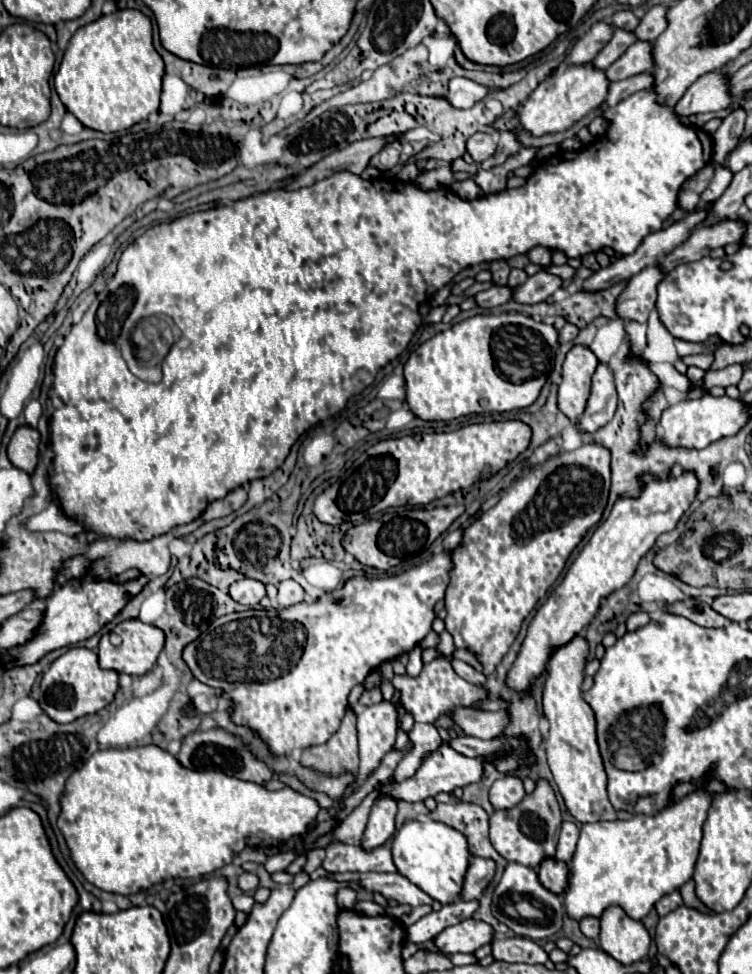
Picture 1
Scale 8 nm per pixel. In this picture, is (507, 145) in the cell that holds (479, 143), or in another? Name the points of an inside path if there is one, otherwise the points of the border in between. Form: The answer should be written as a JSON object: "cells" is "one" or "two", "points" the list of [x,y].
{"cells":"two","points":[[478,165],[479,163],[484,162],[484,160],[491,158],[496,153],[497,143]]}

